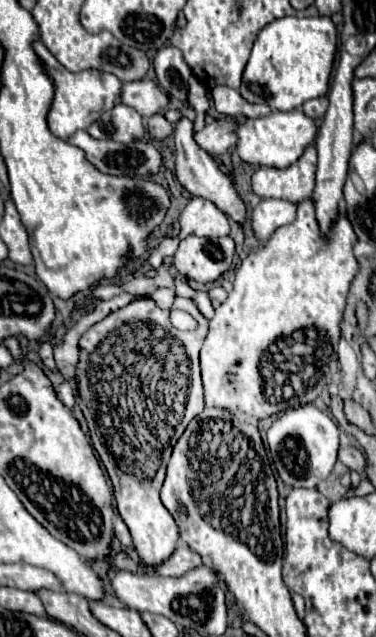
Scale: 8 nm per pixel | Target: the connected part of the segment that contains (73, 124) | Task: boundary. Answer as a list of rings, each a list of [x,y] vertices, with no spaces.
[[[36,42],[34,50],[40,56],[42,64],[46,66],[46,70],[48,70],[48,74],[54,80],[54,86],[56,86],[54,102],[52,102],[52,108],[48,112],[48,126],[50,126],[54,136],[68,140],[74,132],[86,130],[92,122],[96,122],[100,118],[102,110],[112,110],[120,102],[122,82],[114,74],[102,72],[102,70],[82,70],[82,72],[74,74],[74,72],[68,72],[50,54],[50,50],[46,50],[46,46],[42,42]]]

